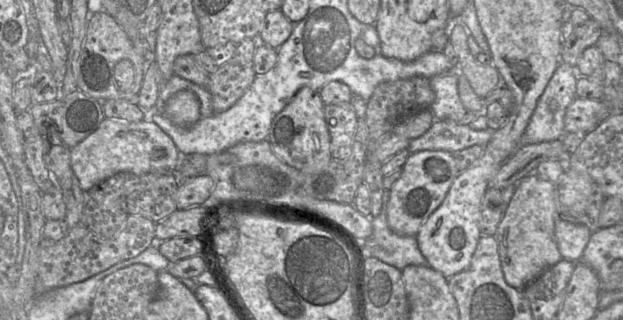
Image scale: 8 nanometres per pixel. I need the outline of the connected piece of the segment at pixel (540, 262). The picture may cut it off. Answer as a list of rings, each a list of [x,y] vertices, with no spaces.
[[[531,174],[516,184],[515,192],[494,234],[504,279],[508,285],[524,290],[543,271],[561,261],[554,232],[558,218],[554,183]]]

